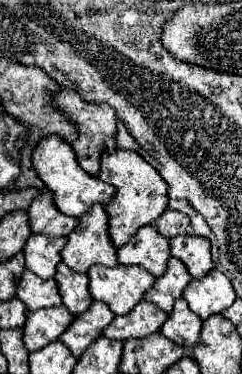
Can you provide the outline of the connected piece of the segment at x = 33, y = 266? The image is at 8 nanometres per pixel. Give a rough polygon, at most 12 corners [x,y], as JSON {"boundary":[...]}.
{"boundary":[[31,234],[25,266],[43,280],[55,276],[67,238]]}

